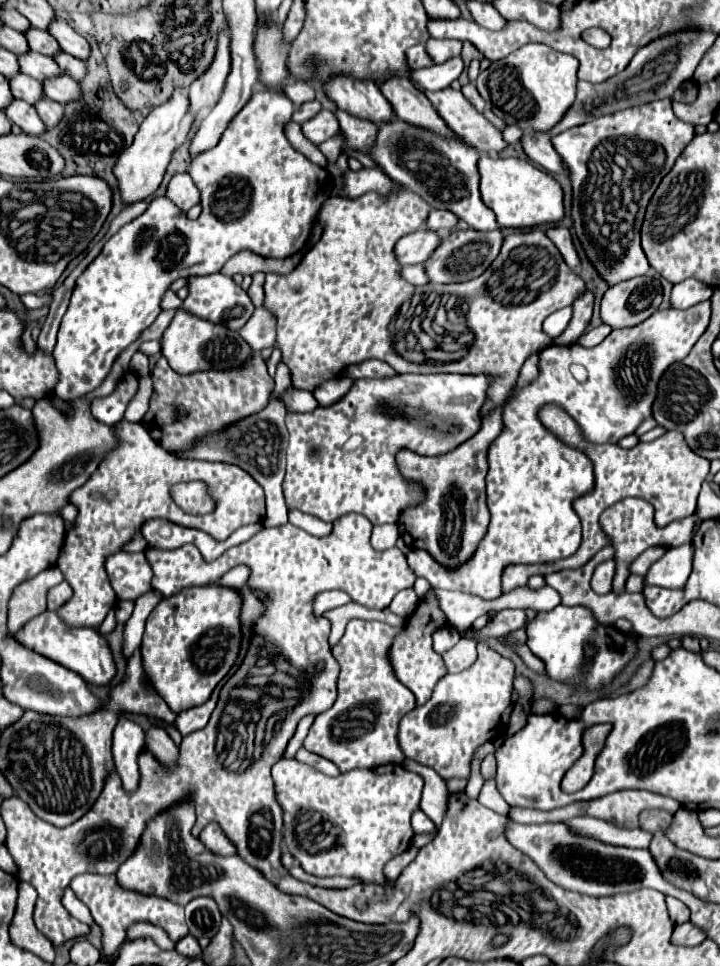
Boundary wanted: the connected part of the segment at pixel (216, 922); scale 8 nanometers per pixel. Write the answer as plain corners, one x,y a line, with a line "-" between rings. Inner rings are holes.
199,896
185,906
185,916
189,924
189,934
195,938
213,938
221,926
221,912
213,898

